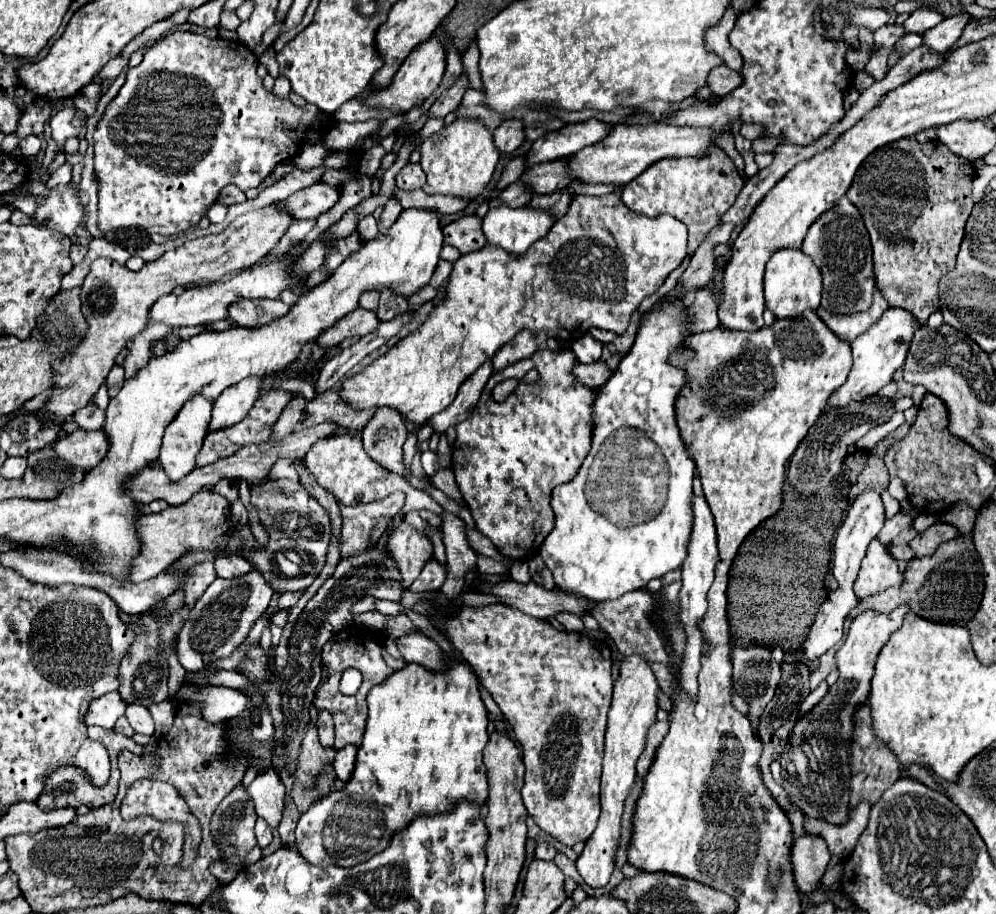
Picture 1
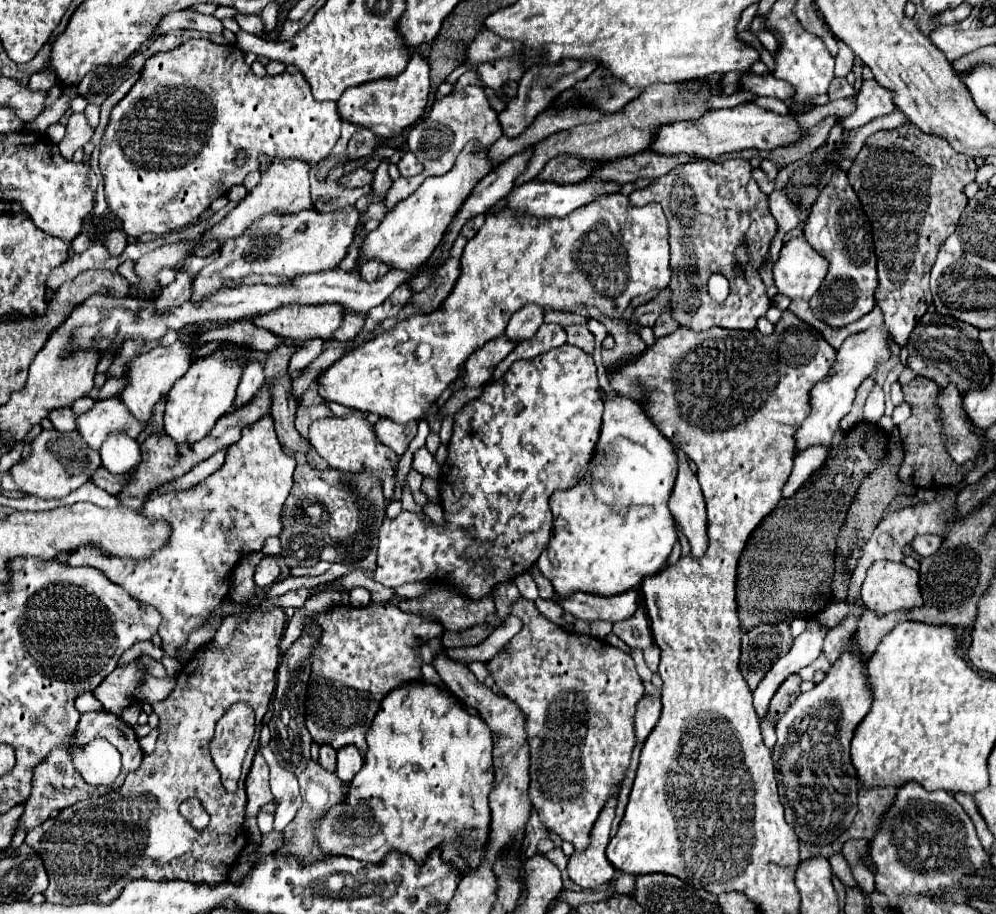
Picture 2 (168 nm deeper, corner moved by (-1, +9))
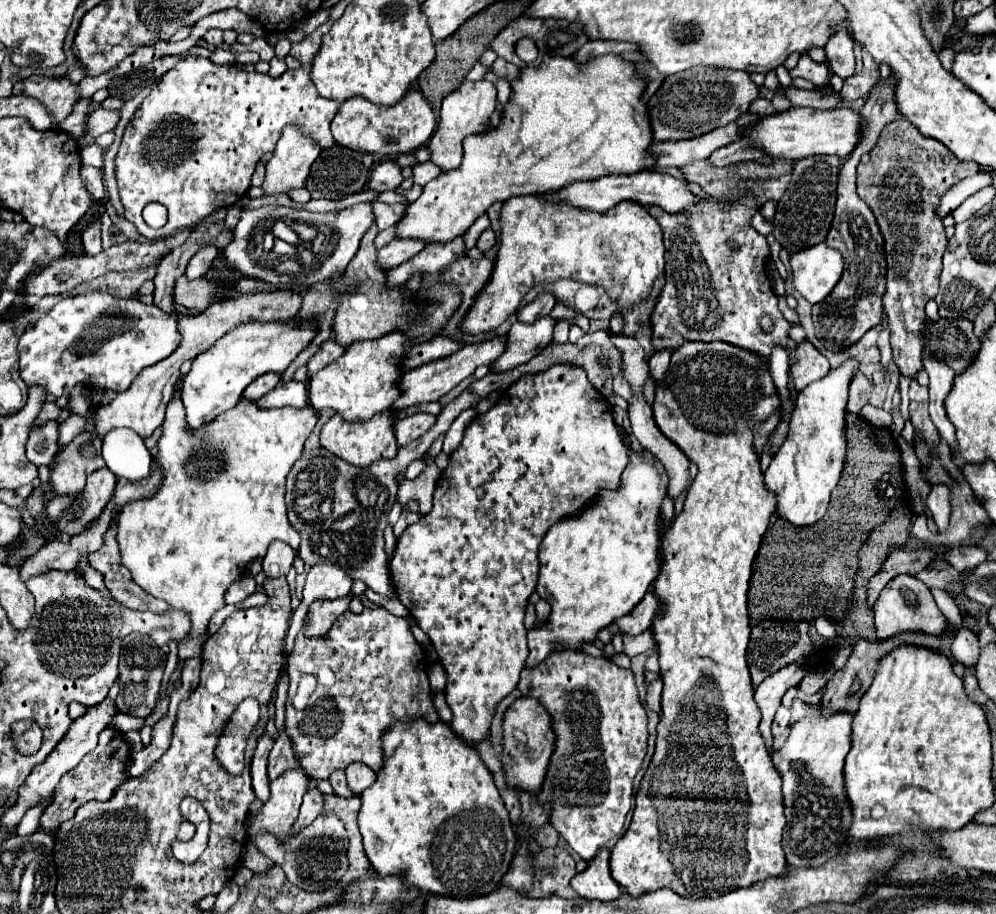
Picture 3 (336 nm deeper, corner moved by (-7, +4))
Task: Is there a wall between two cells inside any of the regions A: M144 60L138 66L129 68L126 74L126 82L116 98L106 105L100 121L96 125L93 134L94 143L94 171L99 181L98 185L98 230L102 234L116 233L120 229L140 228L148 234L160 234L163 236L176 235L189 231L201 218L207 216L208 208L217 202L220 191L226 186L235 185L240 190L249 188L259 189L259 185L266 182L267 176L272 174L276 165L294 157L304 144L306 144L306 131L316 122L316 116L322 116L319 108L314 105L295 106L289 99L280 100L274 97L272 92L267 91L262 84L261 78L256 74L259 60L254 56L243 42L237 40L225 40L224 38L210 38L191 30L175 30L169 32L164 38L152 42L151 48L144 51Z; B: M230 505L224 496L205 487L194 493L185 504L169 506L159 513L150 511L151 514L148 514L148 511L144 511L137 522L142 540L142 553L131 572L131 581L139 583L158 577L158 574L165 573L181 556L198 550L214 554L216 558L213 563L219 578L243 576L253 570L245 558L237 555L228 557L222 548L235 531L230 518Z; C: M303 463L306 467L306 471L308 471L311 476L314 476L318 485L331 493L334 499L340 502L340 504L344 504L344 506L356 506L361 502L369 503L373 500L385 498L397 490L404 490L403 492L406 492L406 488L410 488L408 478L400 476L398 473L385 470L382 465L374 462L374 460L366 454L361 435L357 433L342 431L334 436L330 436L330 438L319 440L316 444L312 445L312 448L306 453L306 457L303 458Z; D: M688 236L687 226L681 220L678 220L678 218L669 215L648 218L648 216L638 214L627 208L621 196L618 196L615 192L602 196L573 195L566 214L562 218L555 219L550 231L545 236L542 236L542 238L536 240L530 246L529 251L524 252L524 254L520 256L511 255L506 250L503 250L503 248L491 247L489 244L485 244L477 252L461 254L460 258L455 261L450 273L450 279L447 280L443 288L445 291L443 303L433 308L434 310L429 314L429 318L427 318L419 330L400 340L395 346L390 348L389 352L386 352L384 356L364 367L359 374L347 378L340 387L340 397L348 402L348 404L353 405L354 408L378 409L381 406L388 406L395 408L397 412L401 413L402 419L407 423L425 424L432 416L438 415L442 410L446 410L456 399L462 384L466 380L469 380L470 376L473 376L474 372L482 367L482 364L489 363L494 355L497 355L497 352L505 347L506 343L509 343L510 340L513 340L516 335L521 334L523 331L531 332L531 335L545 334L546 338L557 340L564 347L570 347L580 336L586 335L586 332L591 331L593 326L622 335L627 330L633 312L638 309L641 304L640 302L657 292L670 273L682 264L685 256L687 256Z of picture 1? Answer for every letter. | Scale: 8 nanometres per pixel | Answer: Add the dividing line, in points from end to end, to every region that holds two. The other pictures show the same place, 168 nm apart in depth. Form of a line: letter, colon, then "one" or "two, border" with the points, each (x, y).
A: one
B: one
C: one
D: one

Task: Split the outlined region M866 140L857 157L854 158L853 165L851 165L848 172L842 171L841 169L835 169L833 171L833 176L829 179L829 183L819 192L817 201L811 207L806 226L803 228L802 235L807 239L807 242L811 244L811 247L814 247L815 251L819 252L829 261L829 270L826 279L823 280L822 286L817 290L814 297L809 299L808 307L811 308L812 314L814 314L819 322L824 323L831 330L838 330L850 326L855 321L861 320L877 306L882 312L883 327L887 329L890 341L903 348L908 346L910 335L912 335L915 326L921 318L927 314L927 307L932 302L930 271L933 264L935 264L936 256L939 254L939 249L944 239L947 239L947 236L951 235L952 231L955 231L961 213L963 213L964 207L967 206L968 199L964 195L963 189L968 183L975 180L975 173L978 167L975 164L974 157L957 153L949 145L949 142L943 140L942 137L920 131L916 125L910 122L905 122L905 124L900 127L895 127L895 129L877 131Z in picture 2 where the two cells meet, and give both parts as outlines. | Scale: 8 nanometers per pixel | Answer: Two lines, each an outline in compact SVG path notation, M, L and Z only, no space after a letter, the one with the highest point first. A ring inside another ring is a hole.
M910 122L895 129L877 131L866 140L848 170L848 179L872 225L878 272L878 287L874 293L876 306L882 312L883 327L890 341L903 348L908 346L910 335L932 302L930 271L944 239L955 231L967 206L963 189L975 180L978 167L974 157L957 153L942 137L920 131Z
M841 169L833 171L829 183L819 192L817 201L810 209L802 235L811 244L811 247L814 247L815 251L829 261L826 279L823 280L822 286L808 302L812 314L831 330L848 327L851 323L867 316L867 313L876 307L874 293L878 287L877 257L875 256L874 238L872 237L872 225L870 225L860 203L859 196L855 194L853 187L849 184L848 172Z

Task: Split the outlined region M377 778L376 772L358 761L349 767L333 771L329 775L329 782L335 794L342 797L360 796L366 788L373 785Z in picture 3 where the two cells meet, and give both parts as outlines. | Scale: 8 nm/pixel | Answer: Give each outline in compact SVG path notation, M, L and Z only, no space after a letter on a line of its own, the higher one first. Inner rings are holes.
M358 761L349 764L349 767L344 768L346 774L347 785L353 791L354 795L360 796L366 788L373 785L377 775L371 768Z
M344 769L333 771L333 773L329 775L328 780L335 794L342 797L352 797L354 795L353 791L349 789L349 785L347 785Z

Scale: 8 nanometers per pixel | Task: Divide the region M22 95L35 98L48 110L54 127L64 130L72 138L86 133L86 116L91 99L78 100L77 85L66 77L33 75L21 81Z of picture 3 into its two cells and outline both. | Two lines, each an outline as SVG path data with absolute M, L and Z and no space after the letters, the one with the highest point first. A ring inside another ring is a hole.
M33 75L21 81L22 95L35 98L48 110L54 127L59 128L78 101L77 85L66 77Z
M91 99L78 100L72 112L61 122L59 129L64 130L74 139L86 133L86 116L90 103L92 103Z

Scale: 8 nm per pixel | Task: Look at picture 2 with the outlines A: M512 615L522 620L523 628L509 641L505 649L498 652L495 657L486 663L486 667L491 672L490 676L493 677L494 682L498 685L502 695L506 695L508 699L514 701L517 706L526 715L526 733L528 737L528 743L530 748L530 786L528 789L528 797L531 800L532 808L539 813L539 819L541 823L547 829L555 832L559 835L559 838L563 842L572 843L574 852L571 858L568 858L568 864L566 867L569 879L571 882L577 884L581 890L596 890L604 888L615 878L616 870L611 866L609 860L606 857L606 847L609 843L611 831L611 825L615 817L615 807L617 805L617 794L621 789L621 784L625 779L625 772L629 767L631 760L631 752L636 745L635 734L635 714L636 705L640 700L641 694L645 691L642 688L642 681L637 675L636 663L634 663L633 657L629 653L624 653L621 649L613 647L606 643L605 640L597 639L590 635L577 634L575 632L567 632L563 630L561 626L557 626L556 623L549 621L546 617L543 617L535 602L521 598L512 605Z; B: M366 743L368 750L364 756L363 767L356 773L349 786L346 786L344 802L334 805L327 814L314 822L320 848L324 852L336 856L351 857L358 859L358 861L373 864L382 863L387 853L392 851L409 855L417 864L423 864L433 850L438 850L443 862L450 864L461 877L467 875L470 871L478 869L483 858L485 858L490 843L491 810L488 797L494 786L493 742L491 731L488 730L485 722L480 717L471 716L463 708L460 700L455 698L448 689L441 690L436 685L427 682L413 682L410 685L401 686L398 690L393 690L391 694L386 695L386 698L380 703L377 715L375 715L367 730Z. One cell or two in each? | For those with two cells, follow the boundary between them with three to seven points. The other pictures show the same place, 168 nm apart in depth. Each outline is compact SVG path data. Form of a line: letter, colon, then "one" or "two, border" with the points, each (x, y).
A: two, border (616, 797), (613, 797), (598, 814), (590, 830), (589, 843), (586, 849), (574, 852)
B: one

